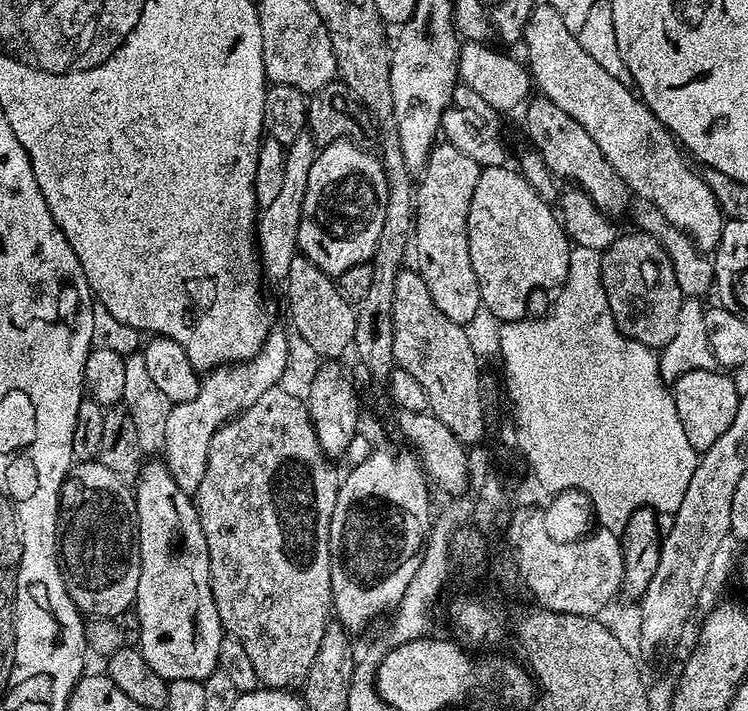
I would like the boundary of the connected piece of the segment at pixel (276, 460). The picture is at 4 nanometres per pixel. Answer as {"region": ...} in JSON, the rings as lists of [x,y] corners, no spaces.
{"region":[[[284,386],[266,390],[266,394],[262,394],[262,398],[254,402],[254,406],[250,406],[235,420],[223,424],[214,434],[210,444],[210,458],[206,466],[206,474],[202,480],[202,486],[196,493],[194,503],[200,512],[202,534],[206,534],[206,546],[210,554],[210,578],[212,579],[214,606],[218,606],[218,618],[225,633],[231,634],[242,644],[247,657],[250,658],[251,665],[254,666],[259,683],[265,688],[292,690],[307,677],[310,666],[318,654],[318,646],[322,646],[322,636],[326,634],[326,626],[334,616],[328,535],[330,522],[334,518],[336,492],[340,488],[340,480],[335,470],[332,469],[332,464],[333,461],[325,456],[320,448],[307,403],[301,397],[299,400],[294,393],[287,392]]]}

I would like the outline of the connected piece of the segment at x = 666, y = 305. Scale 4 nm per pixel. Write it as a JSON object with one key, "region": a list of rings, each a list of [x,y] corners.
{"region":[[[631,231],[625,236],[624,233],[617,235],[613,244],[602,252],[602,286],[621,332],[650,349],[662,350],[670,338],[674,338],[678,310],[686,297],[678,286],[676,271],[660,240],[648,232]]]}

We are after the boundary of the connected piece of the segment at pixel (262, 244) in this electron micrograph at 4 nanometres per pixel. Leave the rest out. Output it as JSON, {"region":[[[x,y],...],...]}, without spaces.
{"region":[[[311,135],[299,136],[292,144],[287,145],[284,157],[286,170],[282,176],[282,187],[274,202],[262,209],[258,216],[258,252],[262,257],[263,267],[278,282],[283,281],[290,270],[290,262],[298,255],[296,235],[302,222],[302,202],[306,202],[306,184],[310,182],[310,166],[318,145]]]}

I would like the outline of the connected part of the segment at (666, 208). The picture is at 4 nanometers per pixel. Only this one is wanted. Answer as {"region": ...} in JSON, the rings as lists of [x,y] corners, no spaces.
{"region":[[[547,2],[537,3],[532,9],[528,24],[524,27],[522,44],[523,47],[528,47],[526,67],[535,87],[550,102],[554,102],[554,106],[566,110],[566,114],[570,114],[570,118],[574,118],[574,122],[578,122],[578,126],[582,126],[582,130],[586,130],[586,134],[590,134],[590,138],[598,142],[598,150],[606,154],[606,162],[610,162],[610,166],[614,166],[617,174],[624,179],[629,193],[658,206],[664,217],[675,228],[686,233],[701,252],[715,253],[726,223],[720,203],[714,198],[707,179],[703,175],[699,176],[688,165],[689,157],[682,151],[676,137],[645,106],[639,95],[629,85],[618,82],[618,78],[613,78],[611,74],[606,74],[606,70],[602,70],[602,66],[598,66],[598,62],[594,62],[594,58],[590,58],[590,54],[582,50],[577,33],[566,30],[558,10],[551,8]]]}

